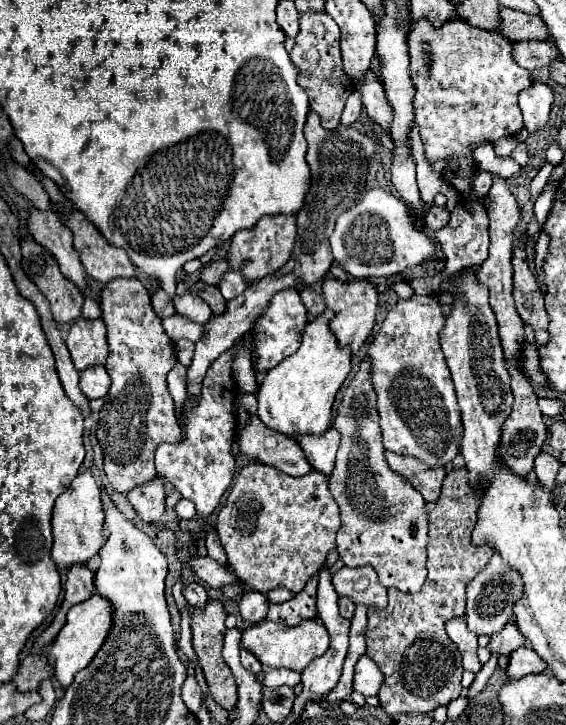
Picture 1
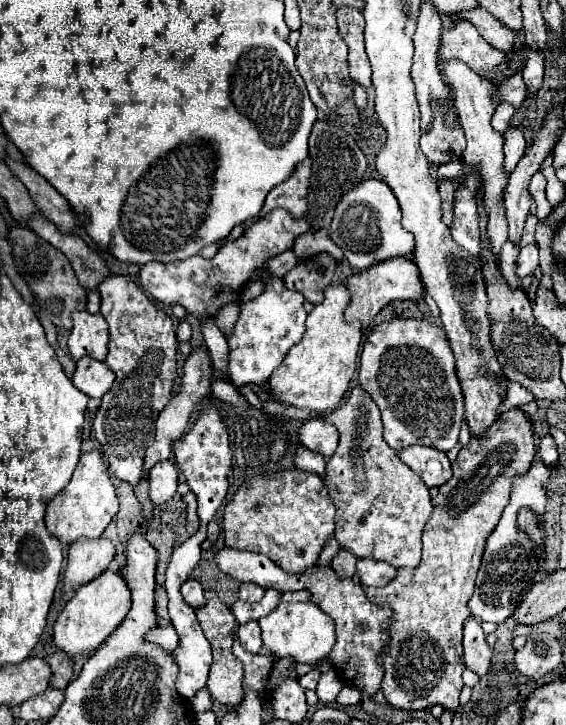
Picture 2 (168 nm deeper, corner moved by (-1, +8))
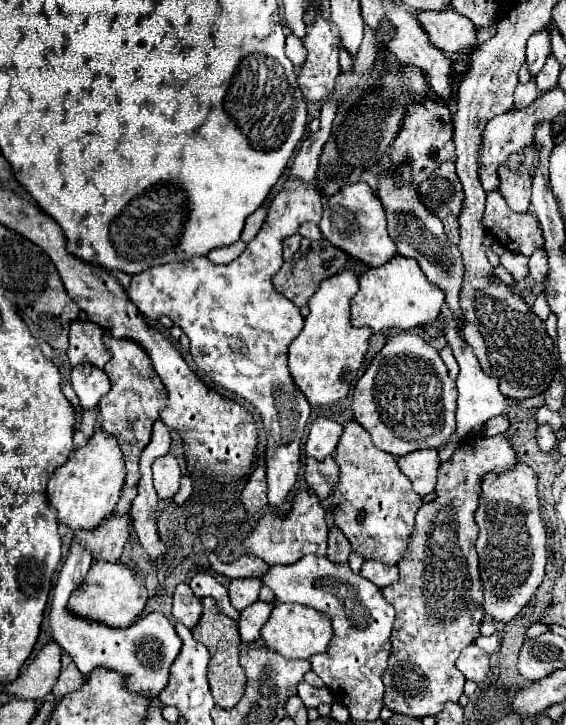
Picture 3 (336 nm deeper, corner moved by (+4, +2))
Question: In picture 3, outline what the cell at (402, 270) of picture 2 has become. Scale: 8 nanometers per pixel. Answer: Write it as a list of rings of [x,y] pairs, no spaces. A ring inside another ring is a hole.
[[[394,256],[378,268],[370,268],[360,276],[360,290],[352,298],[352,326],[366,326],[372,332],[386,328],[410,330],[436,320],[444,304],[444,292],[430,284],[412,258]]]

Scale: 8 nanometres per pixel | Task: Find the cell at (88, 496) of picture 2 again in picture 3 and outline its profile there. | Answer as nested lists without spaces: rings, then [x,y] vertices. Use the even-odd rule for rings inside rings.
[[[98,430],[84,448],[74,450],[70,454],[70,460],[60,470],[56,470],[46,488],[48,504],[56,510],[58,522],[72,532],[94,530],[114,512],[114,506],[122,492],[124,474],[126,472],[118,442]]]

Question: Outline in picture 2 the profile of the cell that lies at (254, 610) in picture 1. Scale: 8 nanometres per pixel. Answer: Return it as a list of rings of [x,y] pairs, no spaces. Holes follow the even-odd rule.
[[[245,582],[239,588],[239,598],[245,602],[259,602],[263,598],[263,594],[265,594],[265,590],[259,588],[257,584],[251,584],[251,582]]]

